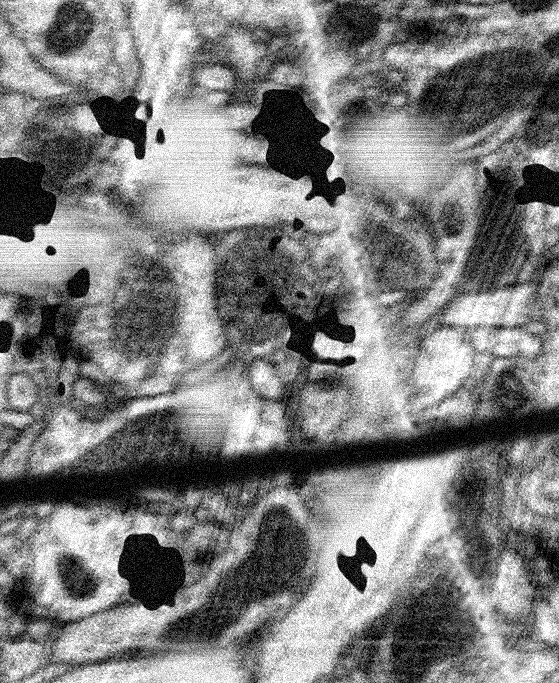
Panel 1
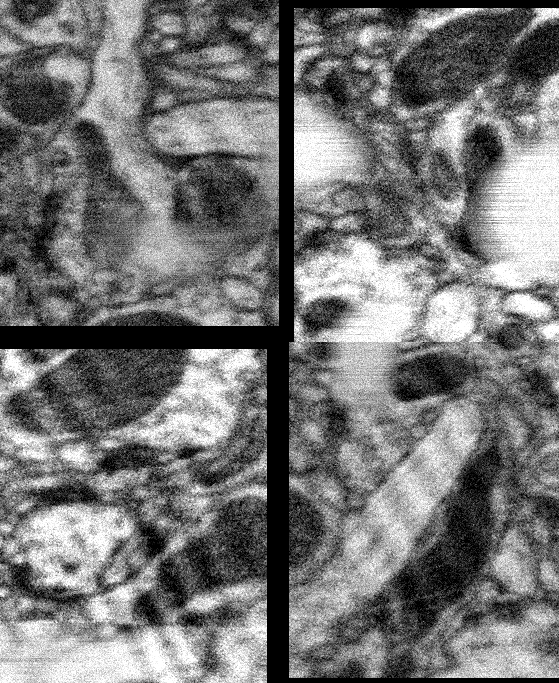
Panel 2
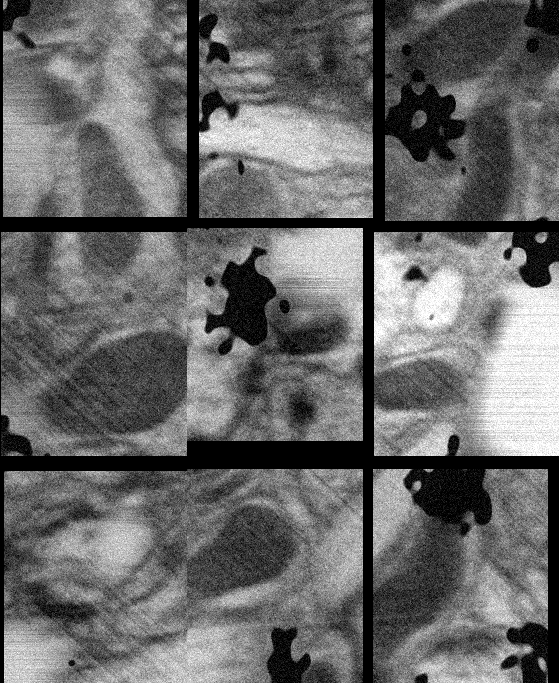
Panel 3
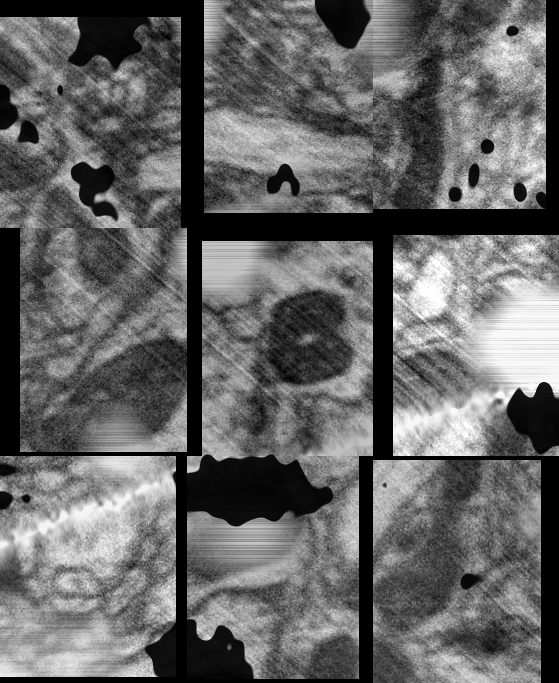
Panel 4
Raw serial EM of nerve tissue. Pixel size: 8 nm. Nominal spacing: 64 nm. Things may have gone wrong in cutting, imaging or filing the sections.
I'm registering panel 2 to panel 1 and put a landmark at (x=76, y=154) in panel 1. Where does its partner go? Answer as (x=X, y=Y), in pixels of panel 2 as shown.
(x=49, y=99)

